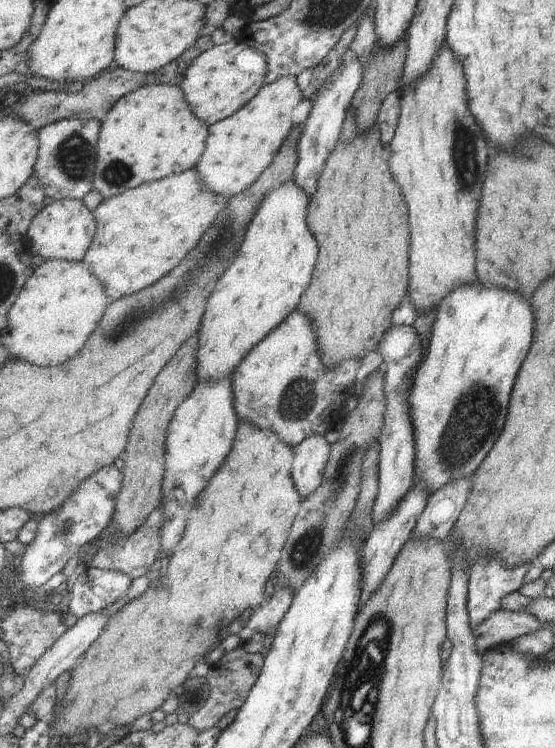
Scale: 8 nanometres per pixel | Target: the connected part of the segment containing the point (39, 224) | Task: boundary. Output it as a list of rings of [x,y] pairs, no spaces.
[[[65,198],[54,200],[35,216],[27,238],[33,251],[46,260],[67,260],[82,262],[94,244],[98,234],[98,220],[82,200]]]

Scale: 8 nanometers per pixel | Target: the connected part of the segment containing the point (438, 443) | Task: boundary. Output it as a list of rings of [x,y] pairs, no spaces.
[[[473,282],[473,284],[459,286],[457,290],[447,294],[442,305],[439,306],[435,324],[433,325],[429,352],[416,372],[413,388],[411,388],[410,392],[411,422],[413,422],[415,435],[415,458],[419,458],[419,472],[417,472],[417,480],[415,482],[427,482],[430,496],[433,496],[437,490],[441,490],[443,486],[447,486],[453,480],[463,480],[467,476],[473,476],[474,472],[487,458],[487,454],[497,444],[497,438],[501,436],[505,420],[507,420],[507,410],[509,410],[507,406],[509,406],[509,400],[511,400],[511,392],[513,392],[517,374],[519,374],[521,364],[525,362],[525,358],[527,358],[527,354],[529,354],[529,350],[533,346],[533,338],[535,338],[534,307],[531,306],[529,298],[525,298],[525,296],[521,296],[517,292],[511,292],[507,288],[491,288],[483,283]]]

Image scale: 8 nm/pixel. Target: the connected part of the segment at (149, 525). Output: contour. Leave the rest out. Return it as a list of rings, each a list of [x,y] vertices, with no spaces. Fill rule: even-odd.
[[[159,507],[151,514],[146,524],[135,532],[133,538],[129,536],[129,540],[123,544],[123,548],[109,546],[109,542],[111,542],[111,530],[109,530],[105,534],[107,546],[95,556],[95,560],[90,562],[90,566],[123,572],[123,574],[131,575],[131,580],[135,580],[143,576],[143,574],[149,574],[149,570],[153,568],[153,562],[155,562],[155,558],[159,554],[159,546],[161,546],[161,526],[163,526],[163,510]]]

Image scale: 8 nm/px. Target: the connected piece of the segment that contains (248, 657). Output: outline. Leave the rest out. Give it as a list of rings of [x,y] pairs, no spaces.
[[[239,646],[233,651],[225,653],[222,658],[209,666],[205,676],[210,684],[211,694],[205,706],[192,715],[188,720],[189,726],[194,726],[197,730],[209,730],[219,724],[219,720],[232,710],[239,710],[247,700],[251,689],[257,684],[257,680],[265,664],[266,656],[263,654],[251,654],[243,647]]]

